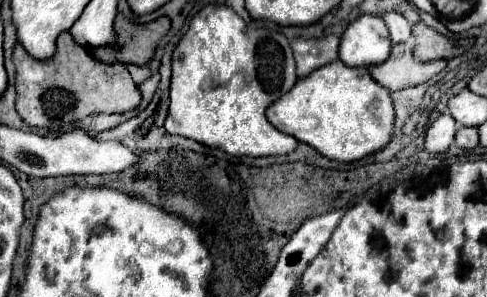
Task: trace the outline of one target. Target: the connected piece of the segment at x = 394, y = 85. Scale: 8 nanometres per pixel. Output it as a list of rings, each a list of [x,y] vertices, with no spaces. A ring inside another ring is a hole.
[[[412,39],[406,43],[392,45],[390,57],[382,65],[368,67],[374,81],[378,81],[388,91],[400,91],[404,87],[426,83],[430,77],[434,77],[436,73],[440,73],[446,67],[444,59],[418,63],[412,57],[412,47],[414,47]]]

